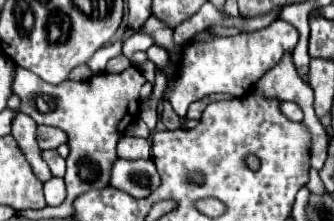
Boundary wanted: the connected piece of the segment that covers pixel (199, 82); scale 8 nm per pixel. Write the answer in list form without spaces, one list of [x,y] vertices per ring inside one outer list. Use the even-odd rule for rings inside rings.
[[[274,20],[270,26],[258,32],[240,32],[236,36],[214,38],[210,42],[190,42],[184,46],[180,74],[176,86],[168,92],[168,100],[178,116],[184,116],[190,102],[200,100],[214,92],[228,92],[232,96],[244,96],[258,82],[258,78],[274,68],[286,52],[292,52],[298,44],[298,30],[284,22]]]

